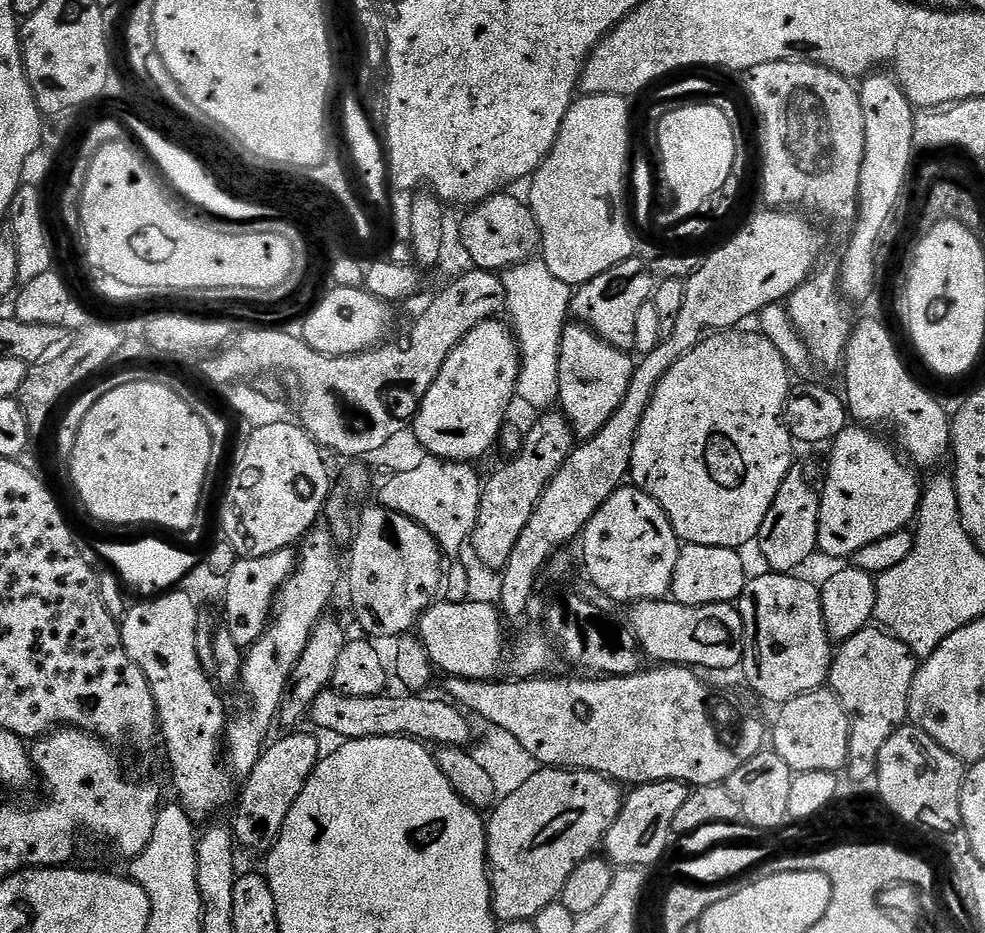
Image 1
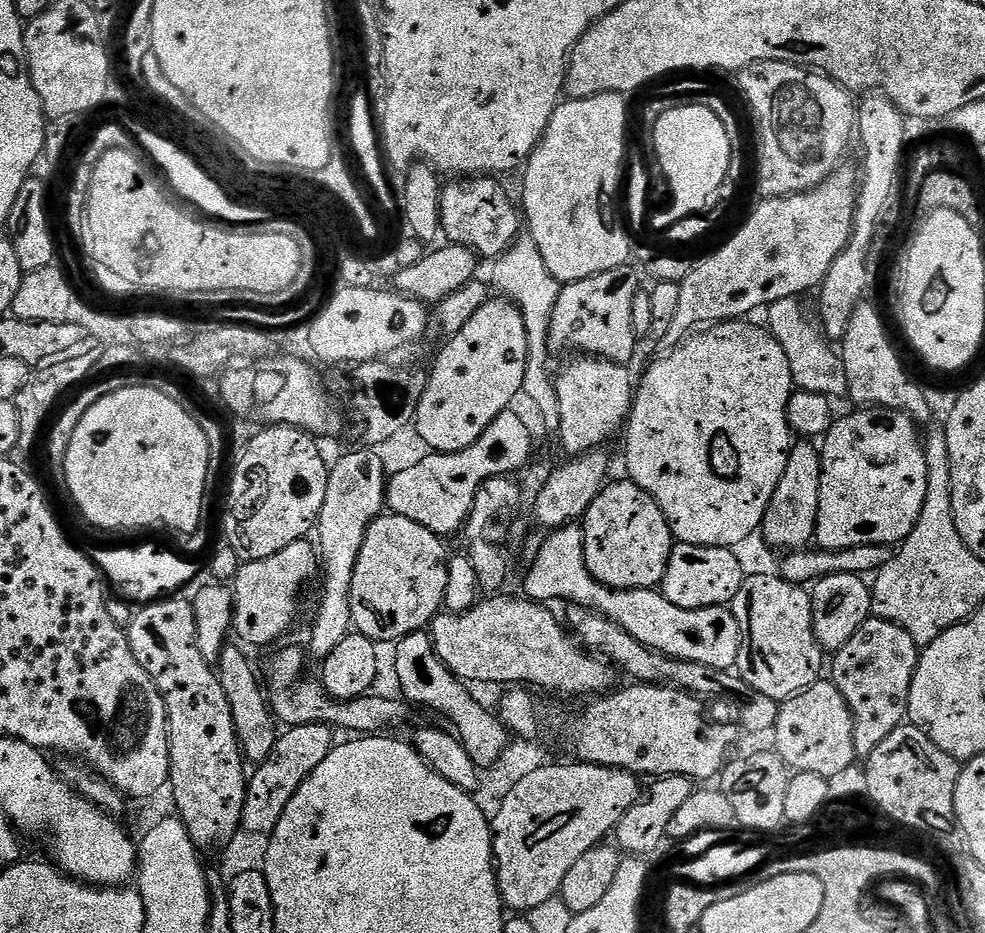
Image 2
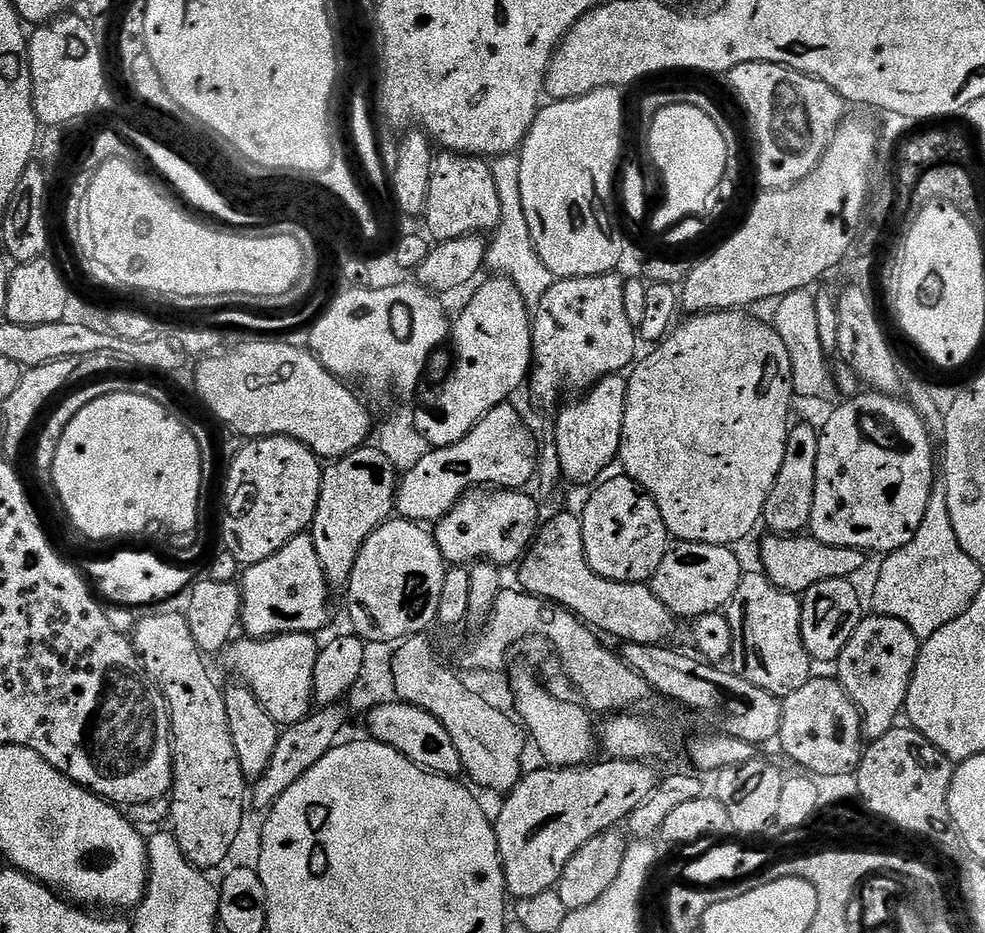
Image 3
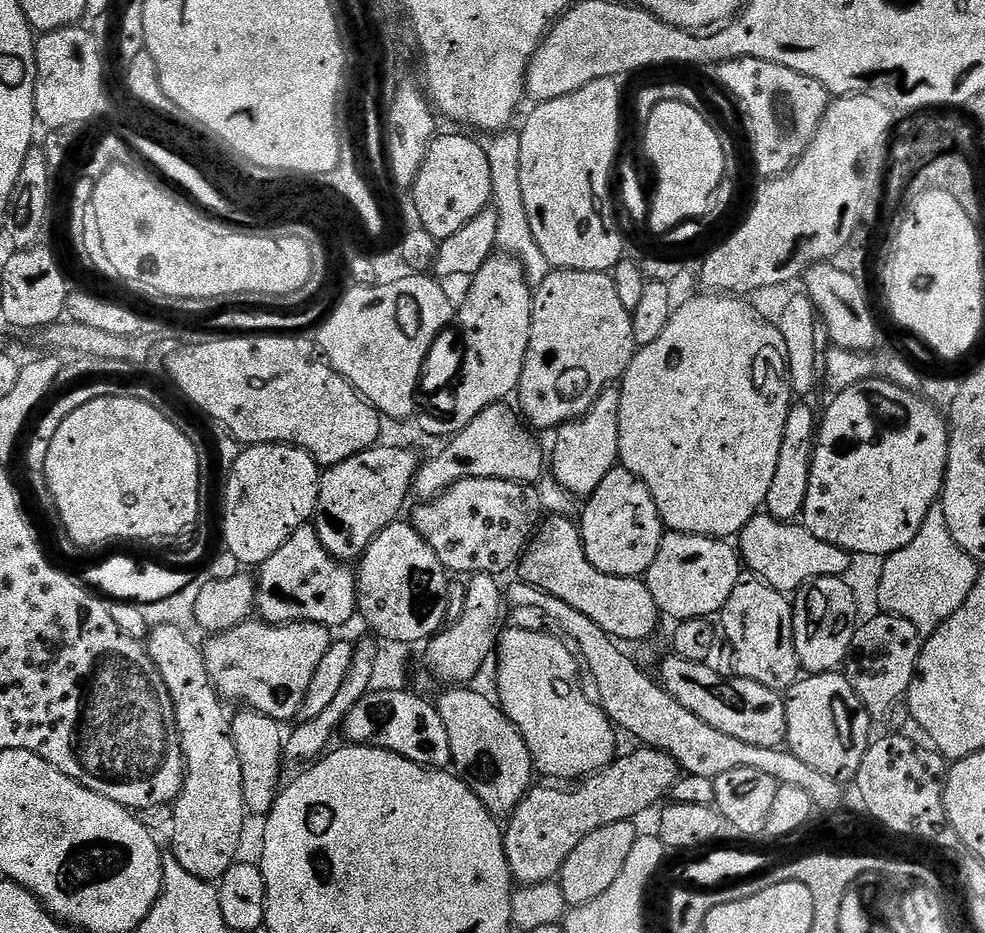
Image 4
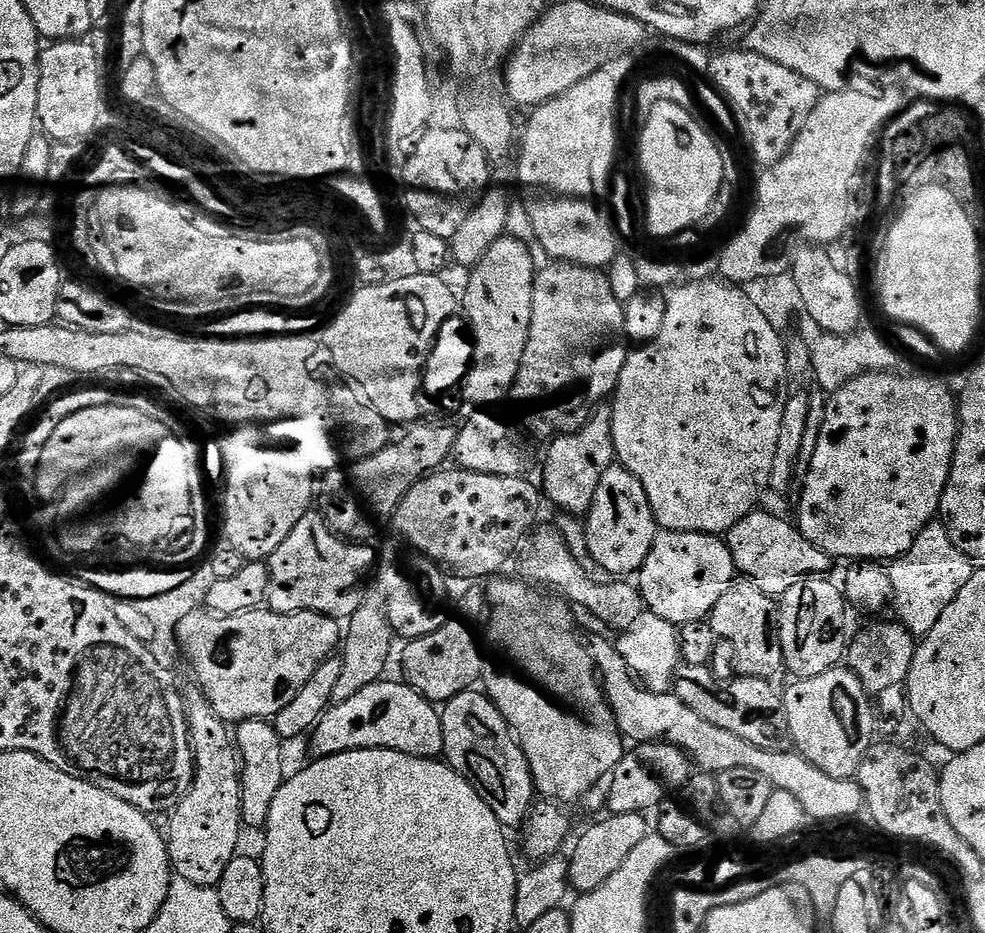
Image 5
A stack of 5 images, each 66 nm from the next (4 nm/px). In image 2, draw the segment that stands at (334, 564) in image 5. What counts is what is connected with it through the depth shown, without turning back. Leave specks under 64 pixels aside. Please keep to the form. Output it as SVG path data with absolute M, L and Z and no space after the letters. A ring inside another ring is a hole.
M307 539L294 542L286 546L286 550L278 550L278 554L270 554L270 558L265 560L241 563L236 571L236 579L230 584L232 632L235 639L252 649L264 648L274 643L279 636L286 635L300 616L300 595L317 572L318 552Z

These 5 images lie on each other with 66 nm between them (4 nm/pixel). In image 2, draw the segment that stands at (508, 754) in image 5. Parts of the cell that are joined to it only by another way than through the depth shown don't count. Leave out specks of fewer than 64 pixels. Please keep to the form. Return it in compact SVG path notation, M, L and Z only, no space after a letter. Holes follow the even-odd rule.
M427 631L406 635L395 643L394 662L391 669L400 679L395 683L397 690L409 705L420 704L444 714L455 726L456 735L477 767L492 766L510 743L510 733L500 718L491 710L477 704L463 681L438 658L431 635Z

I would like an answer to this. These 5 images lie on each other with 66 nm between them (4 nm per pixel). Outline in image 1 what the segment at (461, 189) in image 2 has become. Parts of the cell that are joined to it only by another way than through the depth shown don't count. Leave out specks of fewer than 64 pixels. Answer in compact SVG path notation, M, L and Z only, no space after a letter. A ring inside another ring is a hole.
M497 194L483 200L469 211L472 213L460 224L460 240L477 269L500 274L504 269L525 264L537 255L540 247L538 222L521 197L519 200L508 195L512 194Z

